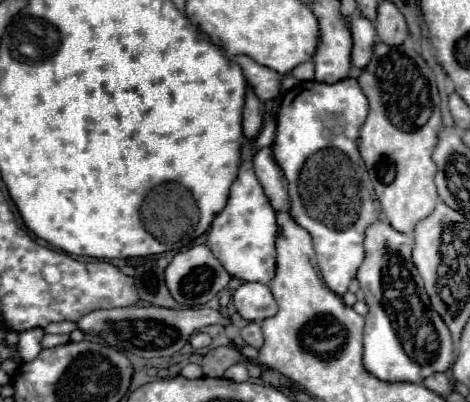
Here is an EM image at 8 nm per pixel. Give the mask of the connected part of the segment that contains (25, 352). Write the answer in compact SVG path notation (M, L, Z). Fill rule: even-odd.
M27 330L19 334L17 350L25 362L33 360L41 352L41 344L39 344L41 338L43 338L43 330Z

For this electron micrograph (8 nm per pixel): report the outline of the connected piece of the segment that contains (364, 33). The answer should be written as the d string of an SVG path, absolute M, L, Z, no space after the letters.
M353 16L351 22L351 34L353 34L353 52L351 52L351 62L357 68L365 68L373 56L373 46L375 46L375 26L363 16Z

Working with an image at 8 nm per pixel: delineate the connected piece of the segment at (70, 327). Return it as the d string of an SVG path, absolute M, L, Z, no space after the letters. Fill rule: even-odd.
M59 322L59 324L49 324L47 328L43 328L45 333L51 334L69 334L73 332L77 326L73 322Z

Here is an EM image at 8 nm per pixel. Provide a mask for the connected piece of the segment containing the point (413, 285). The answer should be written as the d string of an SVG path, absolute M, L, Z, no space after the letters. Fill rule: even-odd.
M385 220L373 222L365 230L365 260L357 272L359 286L365 294L365 302L369 306L369 312L365 316L365 330L363 330L363 366L369 374L383 382L413 382L421 384L425 378L445 372L453 362L453 342L447 326L437 316L435 324L435 312L431 310L423 280L411 260L413 250L413 236L399 234L389 226Z

